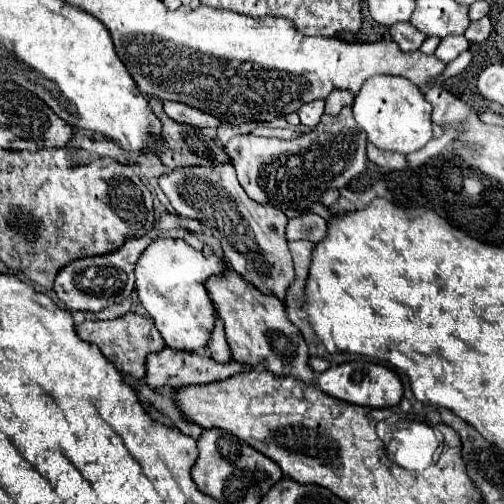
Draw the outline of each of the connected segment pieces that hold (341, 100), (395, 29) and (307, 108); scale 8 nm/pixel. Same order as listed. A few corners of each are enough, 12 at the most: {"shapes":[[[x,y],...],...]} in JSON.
{"shapes":[[[332,91],[326,97],[326,115],[340,113],[352,105],[354,93]],[[396,23],[390,35],[406,53],[420,49],[426,33],[410,23]],[[316,99],[298,109],[300,123],[308,129],[320,123],[324,101]]]}

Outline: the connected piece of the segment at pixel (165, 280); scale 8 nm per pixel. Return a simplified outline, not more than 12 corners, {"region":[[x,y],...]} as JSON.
{"region":[[154,239],[136,291],[166,345],[198,351],[216,309],[228,269],[184,239]]}

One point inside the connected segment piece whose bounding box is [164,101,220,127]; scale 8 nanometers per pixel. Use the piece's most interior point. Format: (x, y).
(179, 112)

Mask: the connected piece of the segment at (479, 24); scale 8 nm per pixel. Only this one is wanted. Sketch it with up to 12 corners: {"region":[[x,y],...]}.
{"region":[[490,19],[468,25],[464,37],[480,43],[490,35]]}

